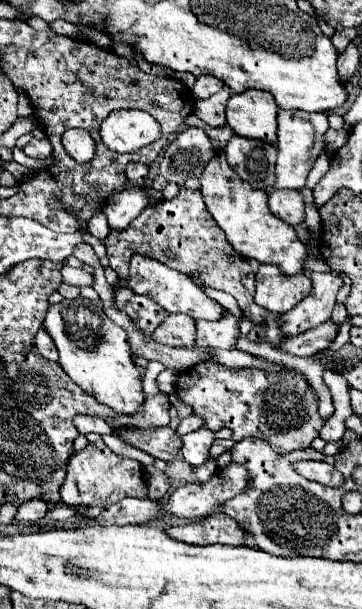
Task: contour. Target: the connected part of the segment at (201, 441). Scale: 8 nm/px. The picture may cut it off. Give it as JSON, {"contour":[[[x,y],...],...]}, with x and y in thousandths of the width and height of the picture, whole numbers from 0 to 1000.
{"contour":[[[566,701],[506,714],[506,737],[500,737],[506,754],[511,754],[528,767],[561,764],[561,760],[572,757],[572,750],[577,750],[577,734],[588,731],[588,724],[613,718],[613,713],[605,711],[630,711],[630,721],[635,721],[641,714],[641,708],[627,703],[588,709],[577,708],[577,704],[566,704]]]}

